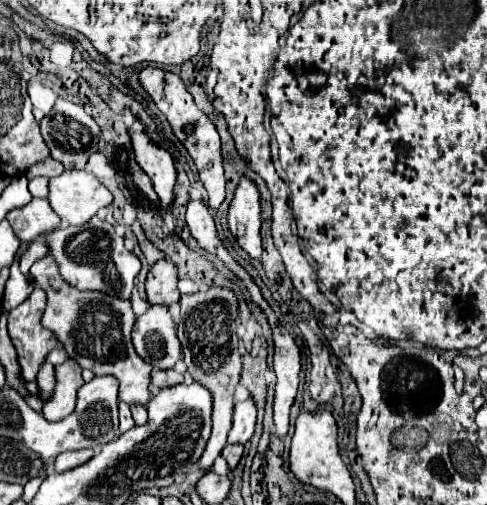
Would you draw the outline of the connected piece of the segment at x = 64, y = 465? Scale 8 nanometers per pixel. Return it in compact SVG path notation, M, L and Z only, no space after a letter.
M75 450L75 452L63 452L55 458L55 470L65 472L71 470L83 462L87 462L93 456L93 450Z

